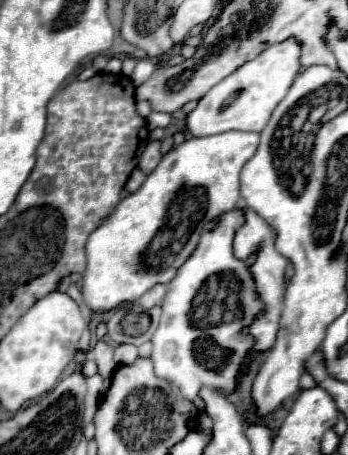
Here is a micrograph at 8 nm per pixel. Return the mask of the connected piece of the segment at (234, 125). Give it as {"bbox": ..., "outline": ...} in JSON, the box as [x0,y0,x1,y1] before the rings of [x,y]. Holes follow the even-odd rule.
{"bbox":[186,37,302,137],"outline":[[[288,37],[280,43],[268,45],[258,57],[254,57],[252,61],[246,61],[240,69],[236,69],[224,81],[214,85],[214,89],[210,89],[210,93],[206,93],[200,99],[198,107],[186,117],[188,133],[194,137],[204,137],[204,135],[224,133],[230,129],[262,131],[266,121],[270,119],[270,113],[276,109],[278,101],[282,101],[282,97],[288,93],[290,85],[294,83],[294,77],[300,71],[300,53],[302,53],[302,47],[296,41],[296,37]],[[234,91],[240,91],[236,101],[230,107],[220,109],[226,97],[232,95]]]}

